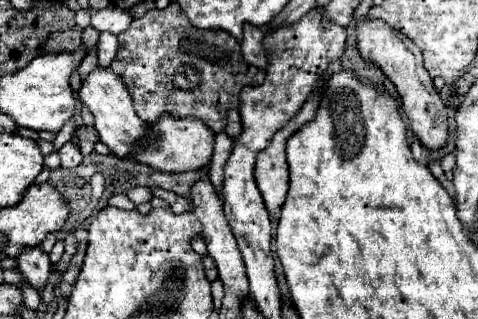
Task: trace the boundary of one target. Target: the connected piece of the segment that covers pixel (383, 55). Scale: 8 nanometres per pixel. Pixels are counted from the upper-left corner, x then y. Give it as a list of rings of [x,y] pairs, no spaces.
[[[356,18],[356,34],[358,34],[358,50],[364,56],[364,60],[370,60],[378,64],[384,74],[394,82],[394,86],[400,92],[404,112],[408,116],[410,128],[416,134],[416,138],[428,148],[436,150],[444,146],[448,138],[448,122],[446,122],[446,106],[440,100],[430,74],[422,66],[422,52],[420,48],[408,40],[402,32],[394,30],[390,24],[384,24],[382,20],[370,20],[370,18]]]

